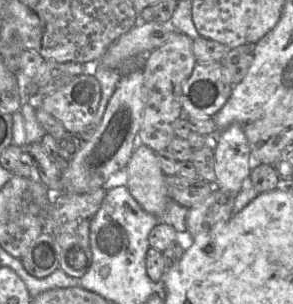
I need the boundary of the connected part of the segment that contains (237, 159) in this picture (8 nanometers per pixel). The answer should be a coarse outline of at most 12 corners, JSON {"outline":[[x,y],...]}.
{"outline":[[240,124],[216,133],[215,187],[236,196],[252,170]]}

